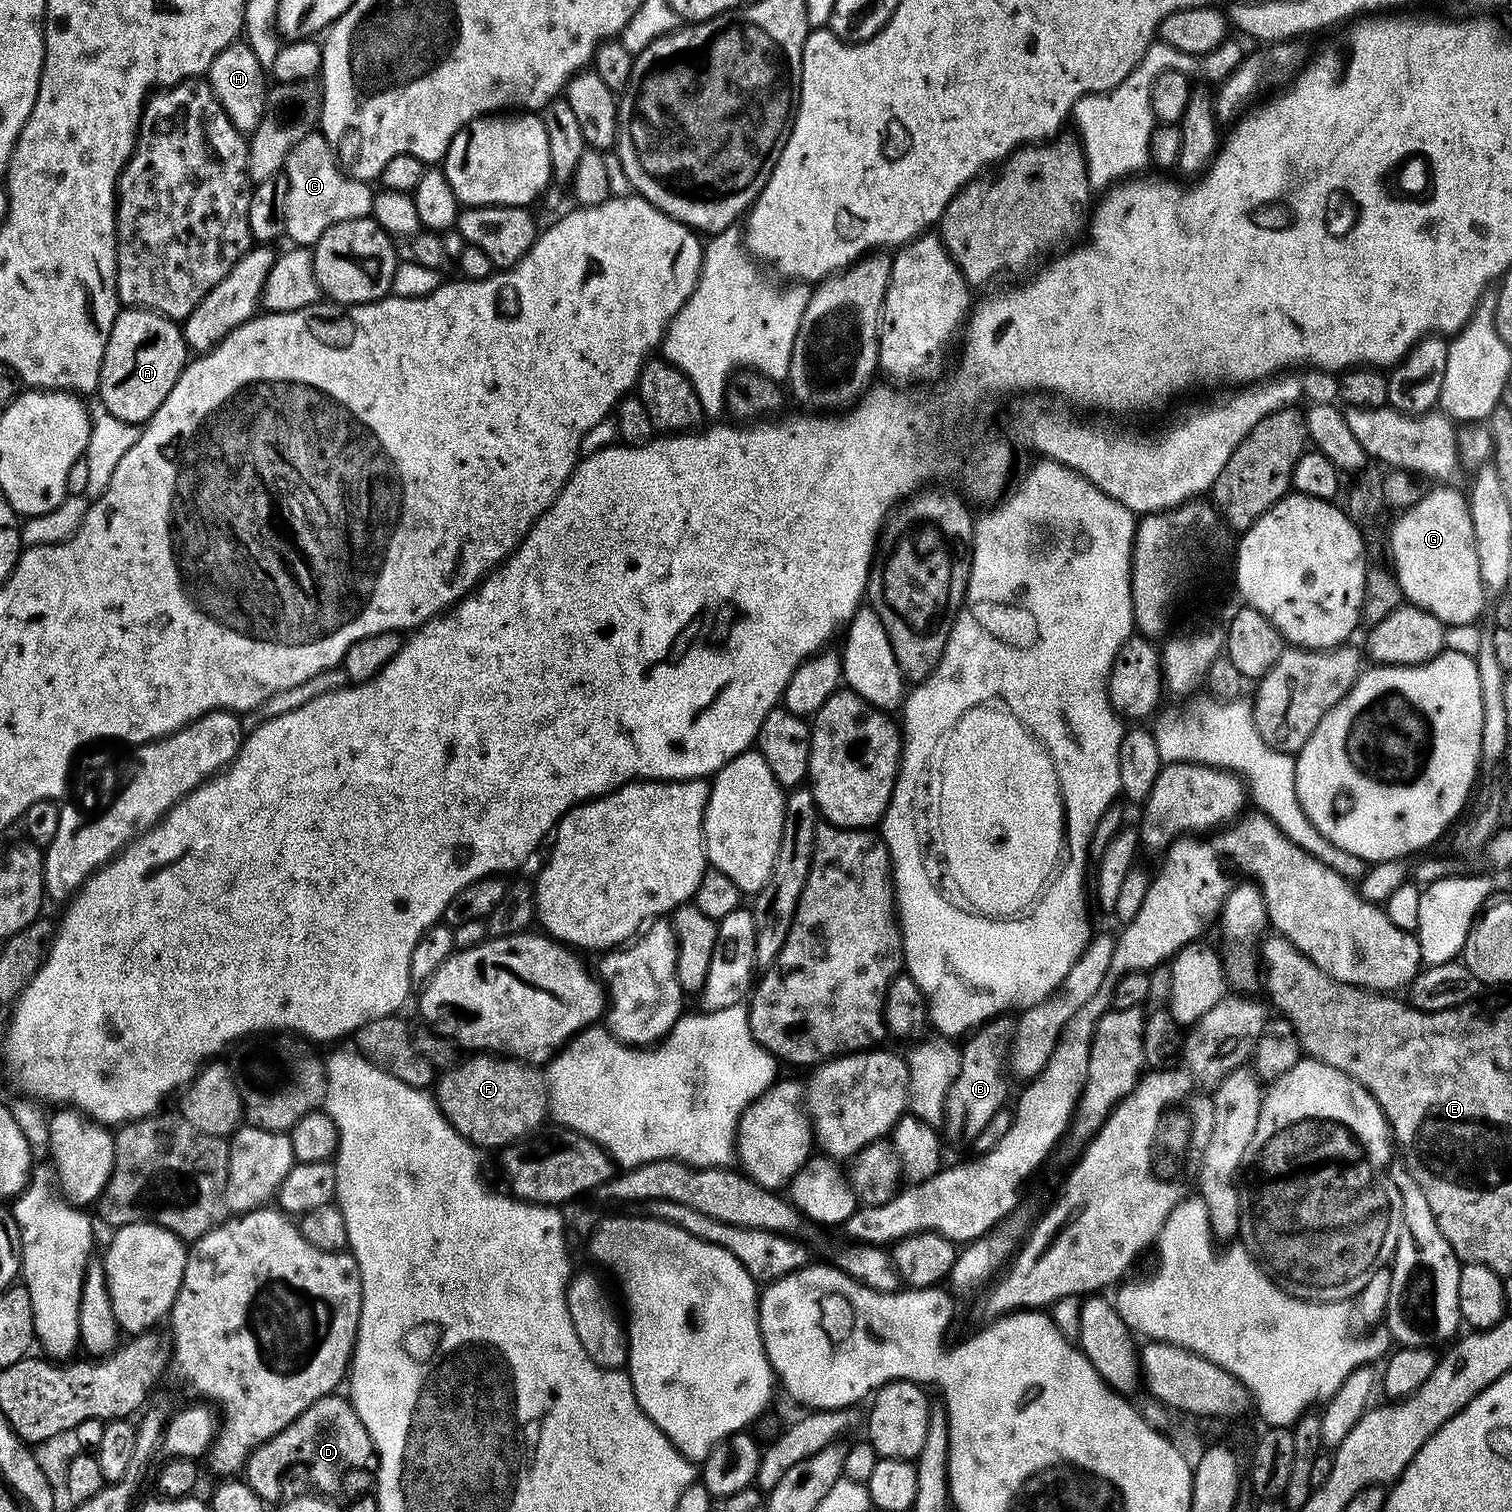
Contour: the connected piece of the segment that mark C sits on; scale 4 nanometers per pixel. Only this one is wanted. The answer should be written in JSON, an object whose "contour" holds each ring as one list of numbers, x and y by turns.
{"contour":[[319,130,308,133,284,163,288,180,286,194,286,236,296,246,311,246,326,229,338,222,362,220,372,215,373,189,365,181,347,176,336,162,336,153]]}

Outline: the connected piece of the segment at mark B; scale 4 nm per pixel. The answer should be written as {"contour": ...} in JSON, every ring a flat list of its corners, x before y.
{"contour":[[1004,1018,986,1024,974,1032,963,1045,961,1073,953,1082,947,1100,946,1127,956,1144,974,1142,986,1130,994,1114,1005,1111,1008,1100,1008,1076,1014,1045,1014,1028]]}

